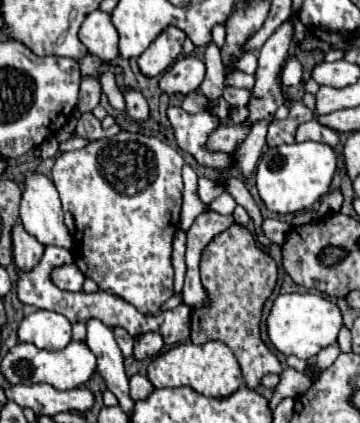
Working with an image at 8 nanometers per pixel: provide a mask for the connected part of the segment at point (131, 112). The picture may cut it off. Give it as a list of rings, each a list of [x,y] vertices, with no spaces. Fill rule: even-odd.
[[[127,91],[125,101],[127,101],[127,115],[131,119],[135,119],[135,121],[147,121],[149,119],[149,105],[141,93]]]

